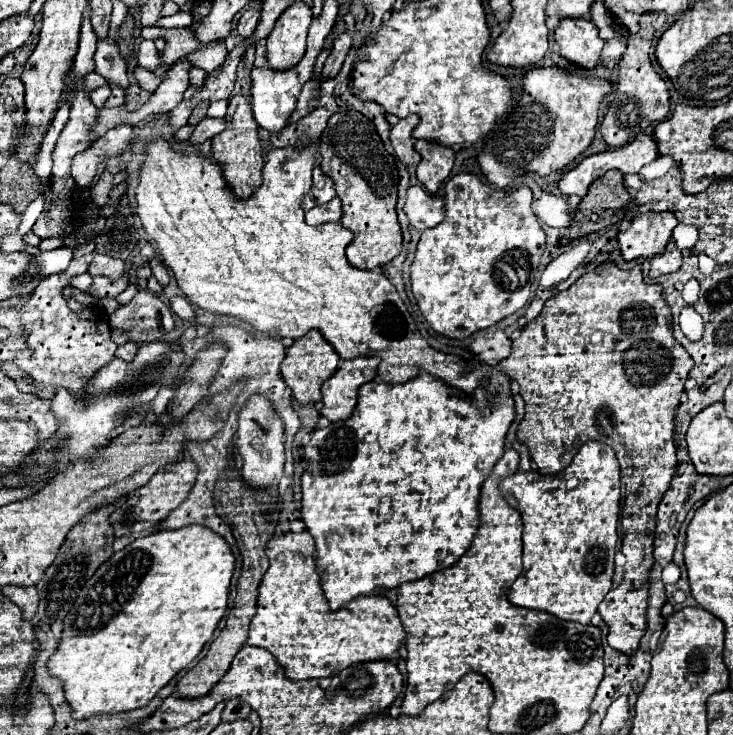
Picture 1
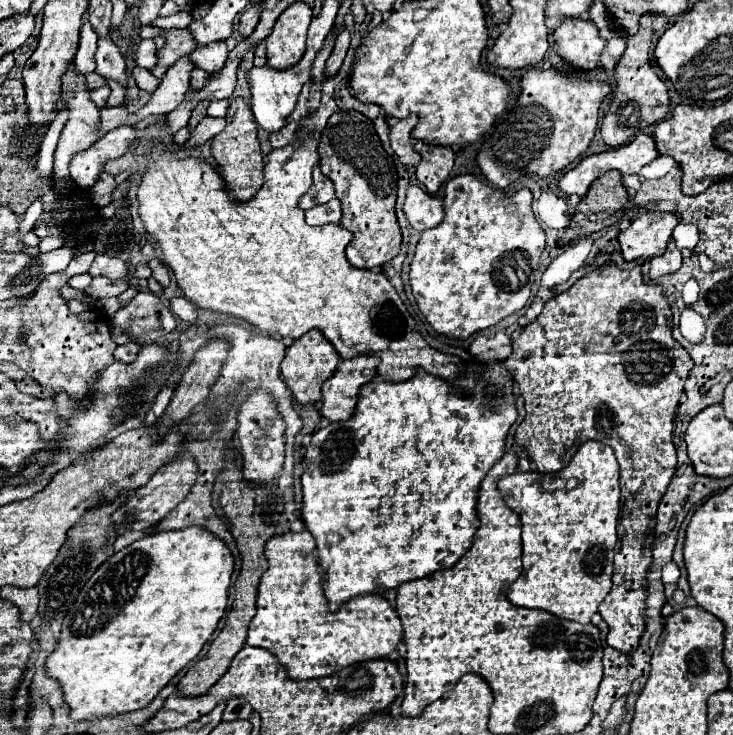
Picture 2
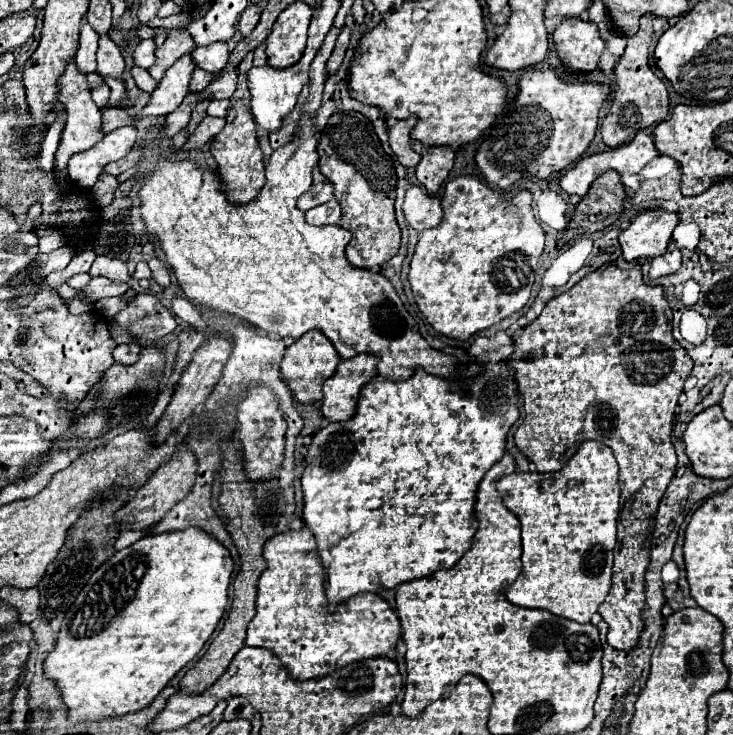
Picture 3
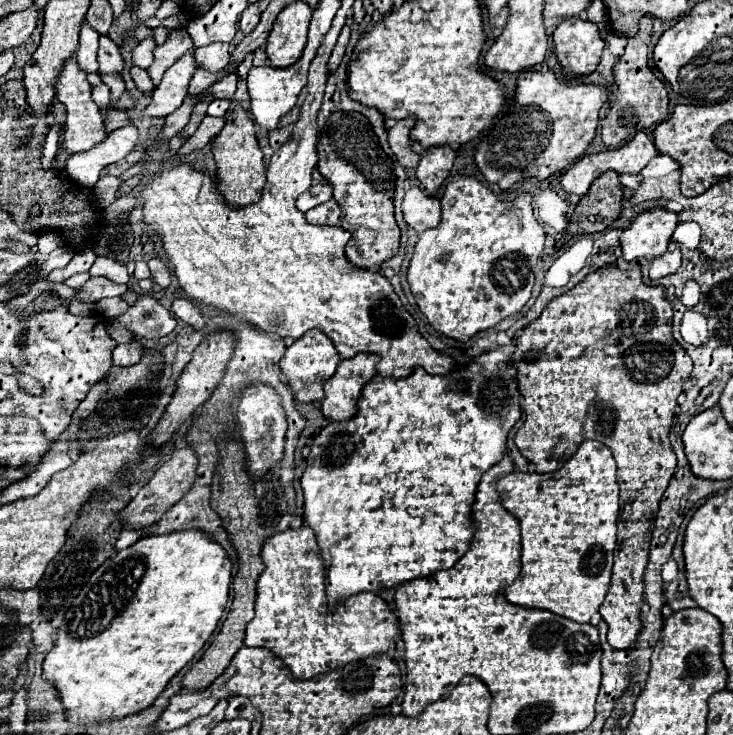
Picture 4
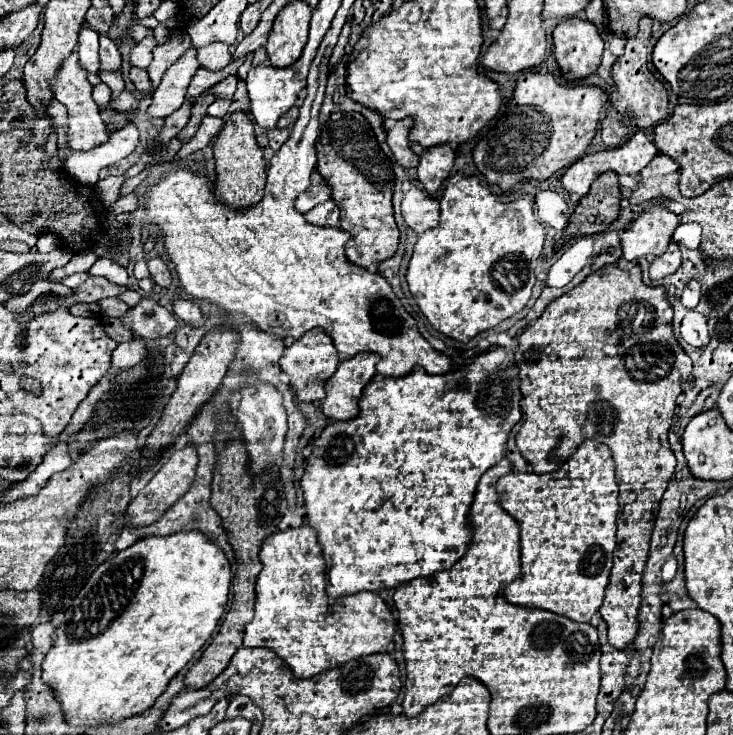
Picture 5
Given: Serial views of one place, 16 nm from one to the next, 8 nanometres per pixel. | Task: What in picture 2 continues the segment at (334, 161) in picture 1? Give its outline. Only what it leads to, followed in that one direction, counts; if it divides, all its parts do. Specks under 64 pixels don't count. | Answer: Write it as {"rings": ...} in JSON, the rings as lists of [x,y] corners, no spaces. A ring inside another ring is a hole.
{"rings":[[[356,110],[332,114],[320,134],[320,170],[334,182],[336,198],[342,202],[340,224],[356,238],[346,246],[346,258],[362,270],[380,268],[398,256],[402,232],[396,220],[396,184],[398,174],[392,156],[386,154],[374,124]]]}

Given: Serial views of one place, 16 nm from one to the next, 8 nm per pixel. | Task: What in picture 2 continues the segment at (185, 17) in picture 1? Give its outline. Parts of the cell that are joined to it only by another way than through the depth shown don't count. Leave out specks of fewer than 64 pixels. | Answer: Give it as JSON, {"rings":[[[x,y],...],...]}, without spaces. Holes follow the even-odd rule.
{"rings":[[[178,12],[178,14],[174,14],[174,16],[168,16],[168,18],[160,18],[160,20],[156,20],[156,26],[158,28],[186,28],[186,26],[190,26],[192,24],[192,14],[188,14],[188,12]]]}

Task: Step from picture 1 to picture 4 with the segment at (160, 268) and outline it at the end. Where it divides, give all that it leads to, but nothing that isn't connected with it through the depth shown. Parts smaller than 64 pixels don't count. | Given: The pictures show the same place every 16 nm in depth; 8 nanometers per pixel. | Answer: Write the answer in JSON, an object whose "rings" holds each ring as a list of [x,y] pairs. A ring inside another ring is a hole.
{"rings":[[[160,258],[148,260],[148,266],[150,266],[150,272],[152,272],[152,280],[156,284],[160,284],[162,288],[168,288],[170,286],[170,270],[168,270],[168,266]]]}

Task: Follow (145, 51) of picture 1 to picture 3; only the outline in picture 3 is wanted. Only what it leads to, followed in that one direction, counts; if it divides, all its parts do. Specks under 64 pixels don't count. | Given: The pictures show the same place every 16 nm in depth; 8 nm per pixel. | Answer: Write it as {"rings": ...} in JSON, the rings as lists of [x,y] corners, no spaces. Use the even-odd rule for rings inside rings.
{"rings":[[[142,40],[136,50],[134,50],[134,62],[136,66],[140,68],[152,68],[154,62],[156,62],[156,56],[154,56],[154,50],[156,50],[156,44],[154,40]]]}

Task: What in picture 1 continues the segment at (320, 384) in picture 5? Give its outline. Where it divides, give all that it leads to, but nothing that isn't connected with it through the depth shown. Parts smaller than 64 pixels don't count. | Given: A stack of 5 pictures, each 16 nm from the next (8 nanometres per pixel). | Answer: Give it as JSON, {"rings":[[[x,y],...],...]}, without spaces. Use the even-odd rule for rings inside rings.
{"rings":[[[310,330],[306,336],[296,340],[286,350],[286,358],[282,360],[280,370],[282,370],[282,378],[284,378],[286,386],[292,388],[292,396],[300,404],[316,404],[316,402],[320,402],[320,386],[322,386],[322,382],[328,380],[336,372],[338,362],[340,362],[340,356],[324,340],[324,336],[318,330]]]}

